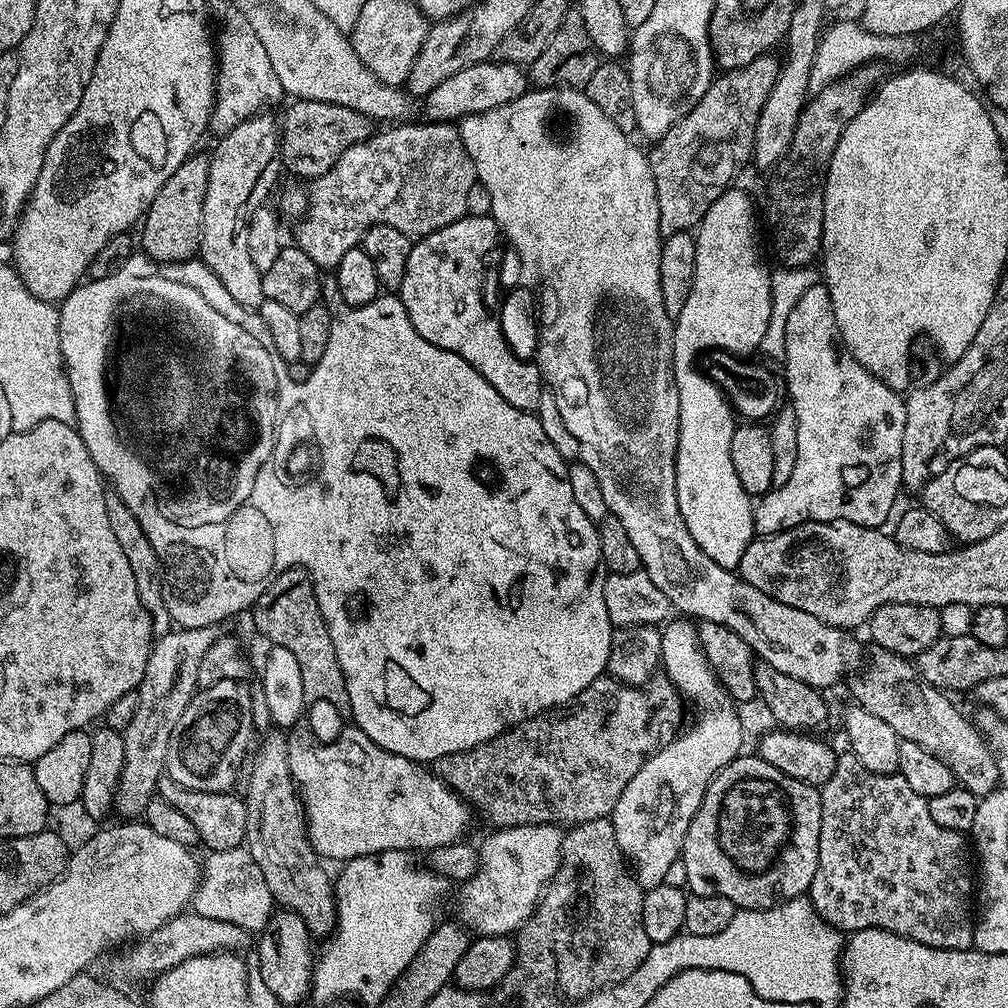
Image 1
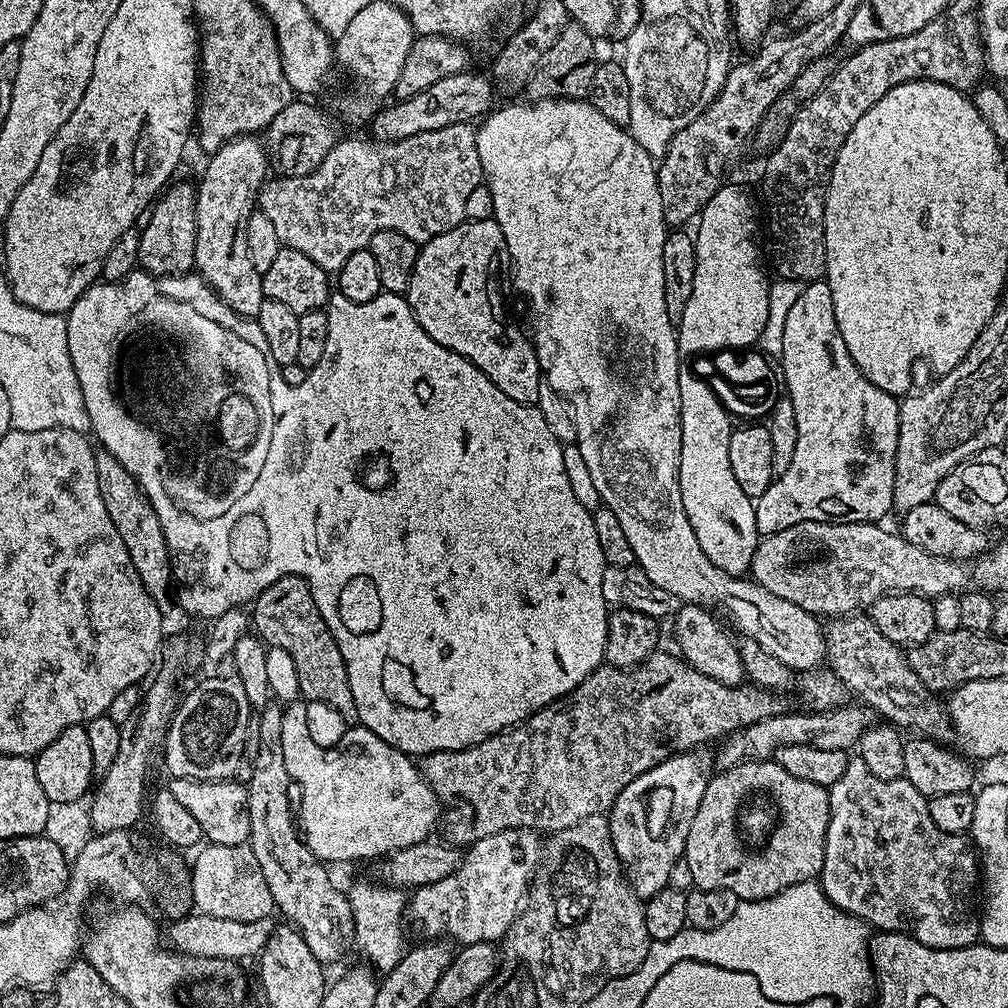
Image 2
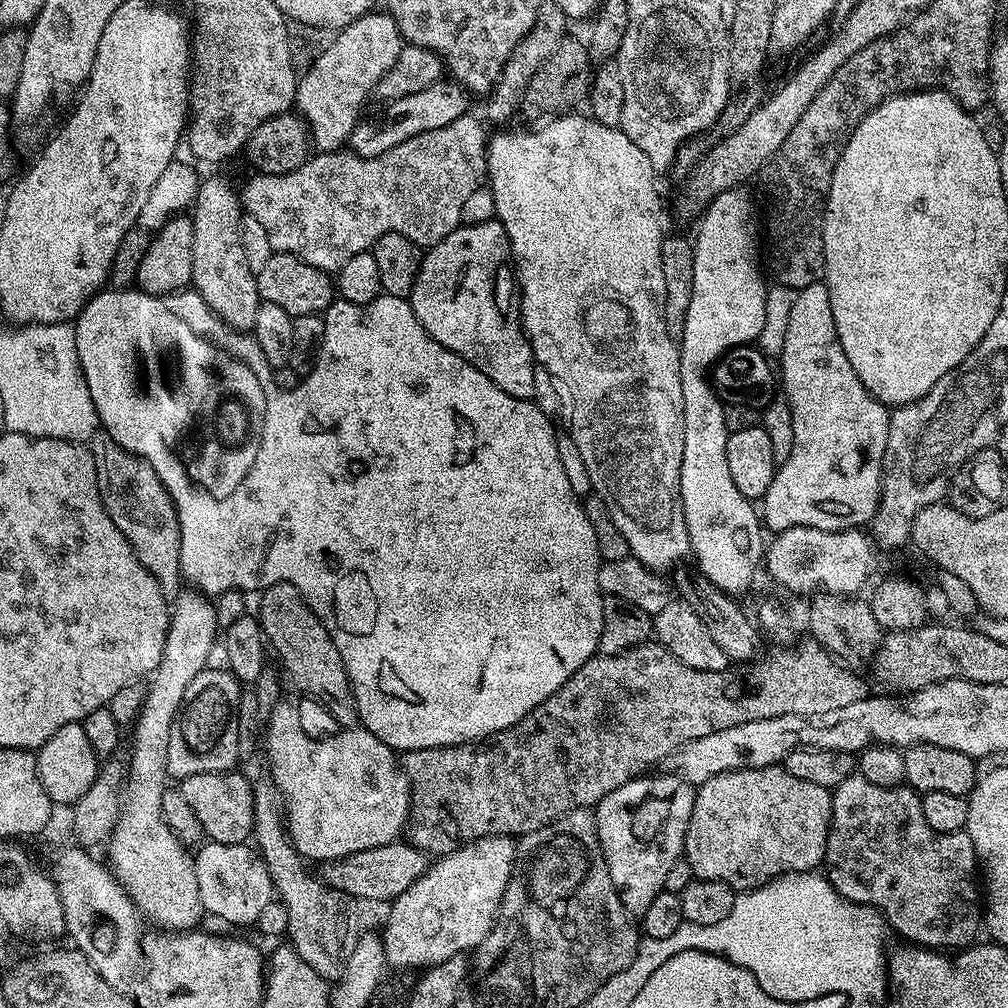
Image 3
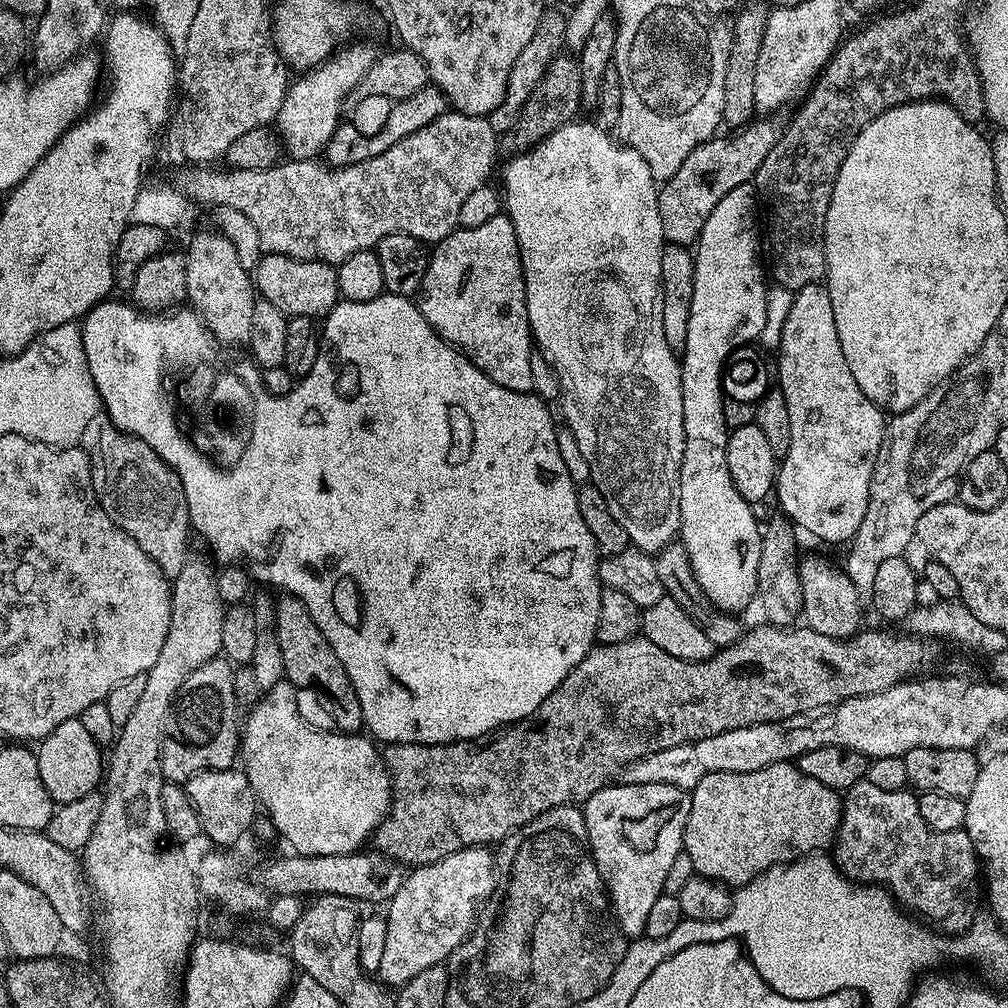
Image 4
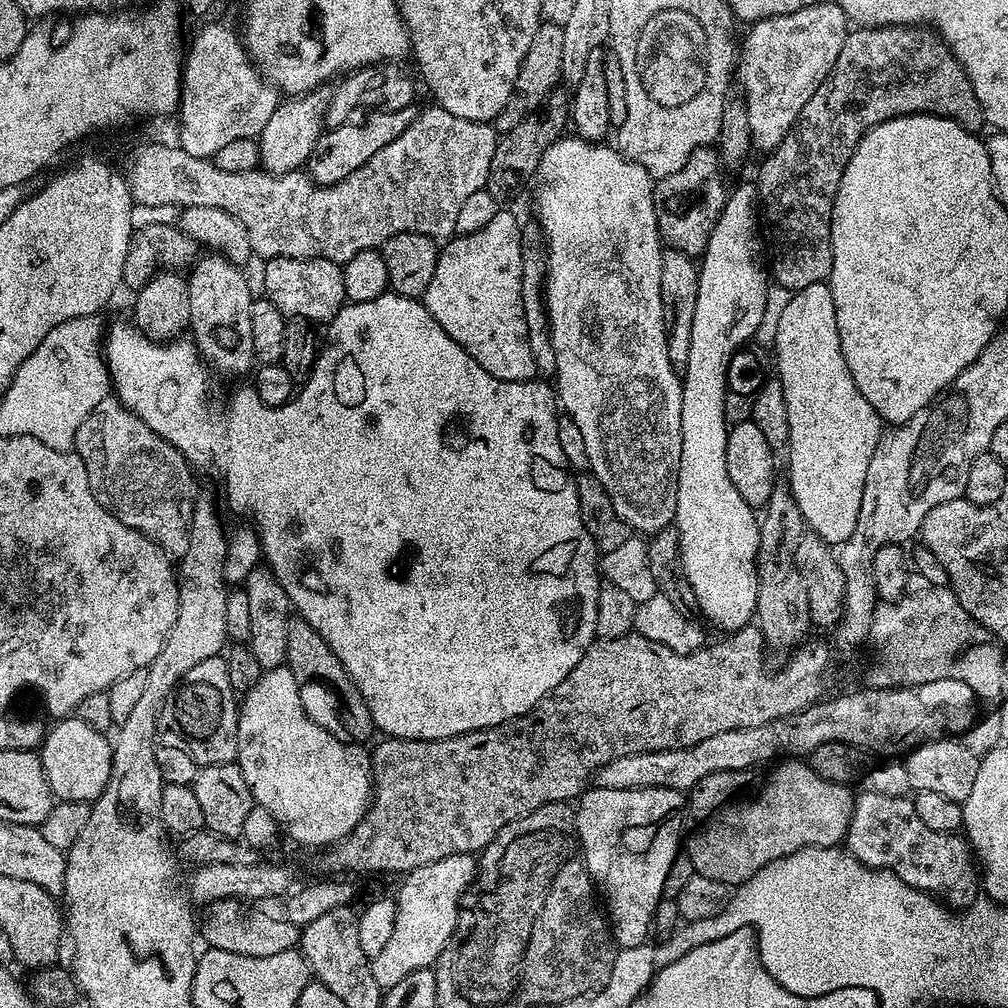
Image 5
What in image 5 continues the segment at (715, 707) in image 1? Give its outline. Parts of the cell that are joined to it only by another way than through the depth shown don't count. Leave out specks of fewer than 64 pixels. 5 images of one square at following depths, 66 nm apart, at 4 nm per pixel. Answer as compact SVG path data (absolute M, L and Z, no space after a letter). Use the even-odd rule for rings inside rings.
M592 786L578 797L574 831L580 855L602 897L612 938L620 948L649 943L654 910L665 899L666 874L682 848L685 812L685 793L673 788L606 790Z

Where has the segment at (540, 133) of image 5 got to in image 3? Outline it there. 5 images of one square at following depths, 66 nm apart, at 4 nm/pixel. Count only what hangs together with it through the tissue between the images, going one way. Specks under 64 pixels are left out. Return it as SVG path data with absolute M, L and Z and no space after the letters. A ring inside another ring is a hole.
M564 39L558 50L554 50L554 54L550 54L550 58L546 58L542 66L538 66L538 74L530 78L530 86L526 86L526 94L520 103L520 112L526 119L540 122L545 118L555 118L579 109L576 107L579 104L581 107L587 101L588 90L592 86L594 61L588 54L585 41L572 39Z

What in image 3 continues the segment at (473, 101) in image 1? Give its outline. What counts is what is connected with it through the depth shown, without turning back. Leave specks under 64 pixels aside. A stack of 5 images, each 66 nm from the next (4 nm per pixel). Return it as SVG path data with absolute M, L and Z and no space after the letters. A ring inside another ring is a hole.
M441 78L434 86L418 90L418 94L387 101L383 105L384 113L381 114L380 121L373 128L367 122L357 124L356 129L348 136L347 147L357 156L374 158L386 150L394 150L394 146L418 134L426 134L430 130L442 130L442 126L450 126L450 122L469 115L468 99L470 99L469 93L461 84L451 78Z

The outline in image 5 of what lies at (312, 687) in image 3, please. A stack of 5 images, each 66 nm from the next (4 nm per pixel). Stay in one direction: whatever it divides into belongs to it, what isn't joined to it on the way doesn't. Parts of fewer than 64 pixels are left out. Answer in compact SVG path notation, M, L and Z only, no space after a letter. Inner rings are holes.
M293 619L288 626L286 654L288 655L286 666L294 674L296 681L300 685L316 681L328 687L337 696L340 716L344 724L348 724L348 732L352 732L352 736L363 736L366 742L371 741L377 727L370 718L370 706L366 706L366 698L362 698L362 690L358 690L350 674L346 674L346 666L342 664L338 654L334 654L334 650L326 646L326 638L322 638L322 634L318 634L318 630L314 630L314 626L310 626L306 621Z

